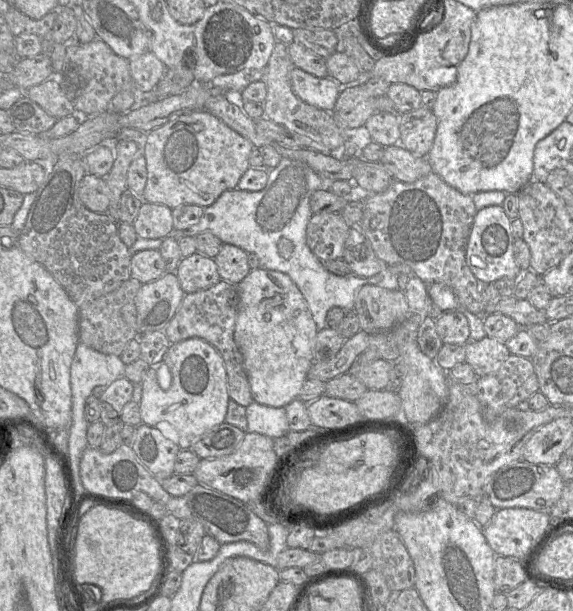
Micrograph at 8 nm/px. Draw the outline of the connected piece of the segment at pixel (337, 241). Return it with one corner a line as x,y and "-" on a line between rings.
317,213
310,218
306,241
323,263
342,258
351,227
340,213

